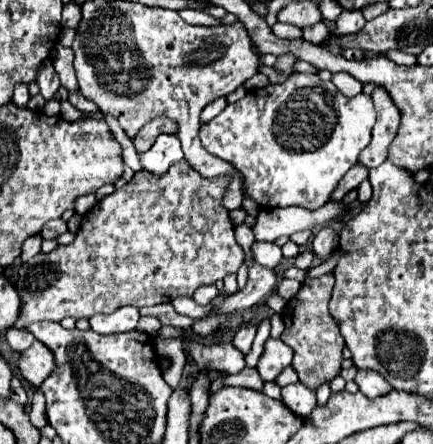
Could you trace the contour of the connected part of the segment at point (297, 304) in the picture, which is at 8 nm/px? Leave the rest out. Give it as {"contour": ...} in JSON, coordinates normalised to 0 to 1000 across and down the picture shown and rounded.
{"contour":[[[755,615],[737,628],[700,633],[691,660],[663,682],[654,700],[654,723],[658,723],[658,745],[649,768],[677,782],[681,804],[677,804],[677,831],[691,845],[691,858],[714,872],[732,876],[746,863],[764,863],[783,836],[788,836],[788,813],[792,813],[792,782],[797,768],[783,750],[783,736],[774,718],[760,709],[760,673],[769,655],[769,615]]]}

